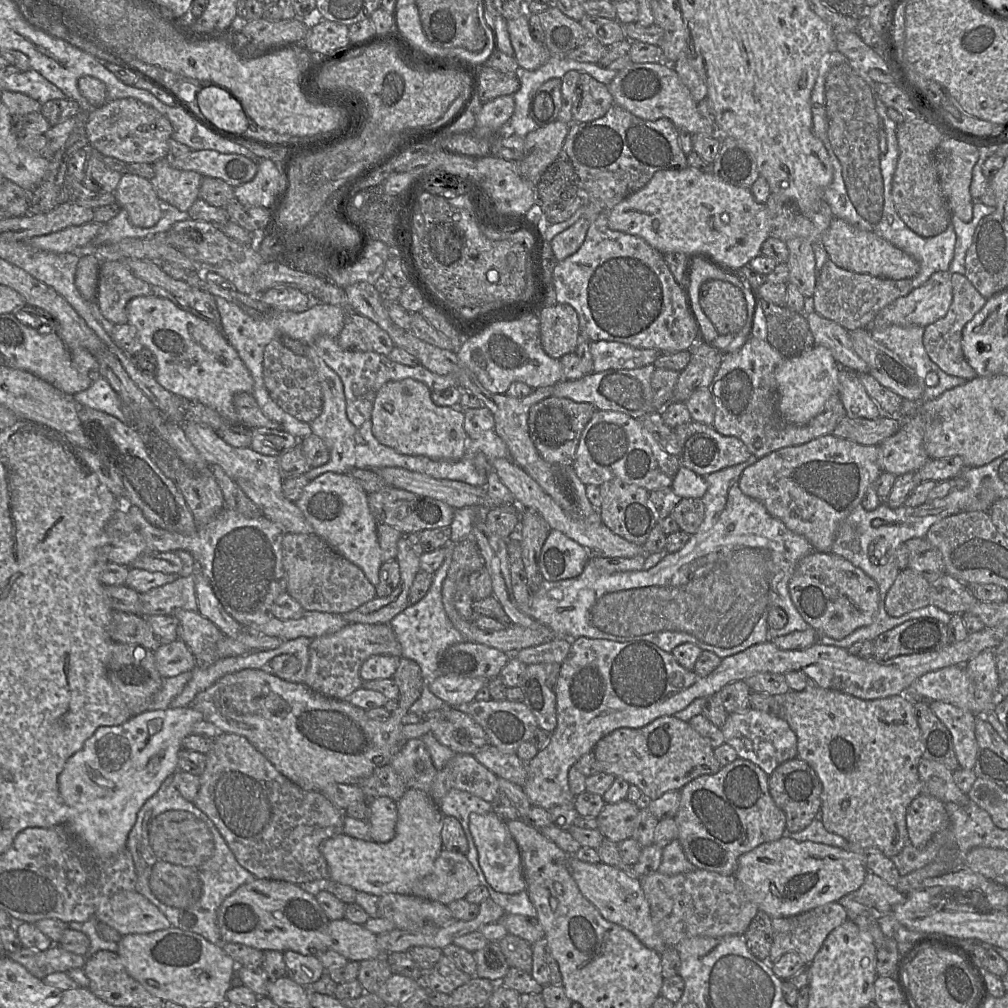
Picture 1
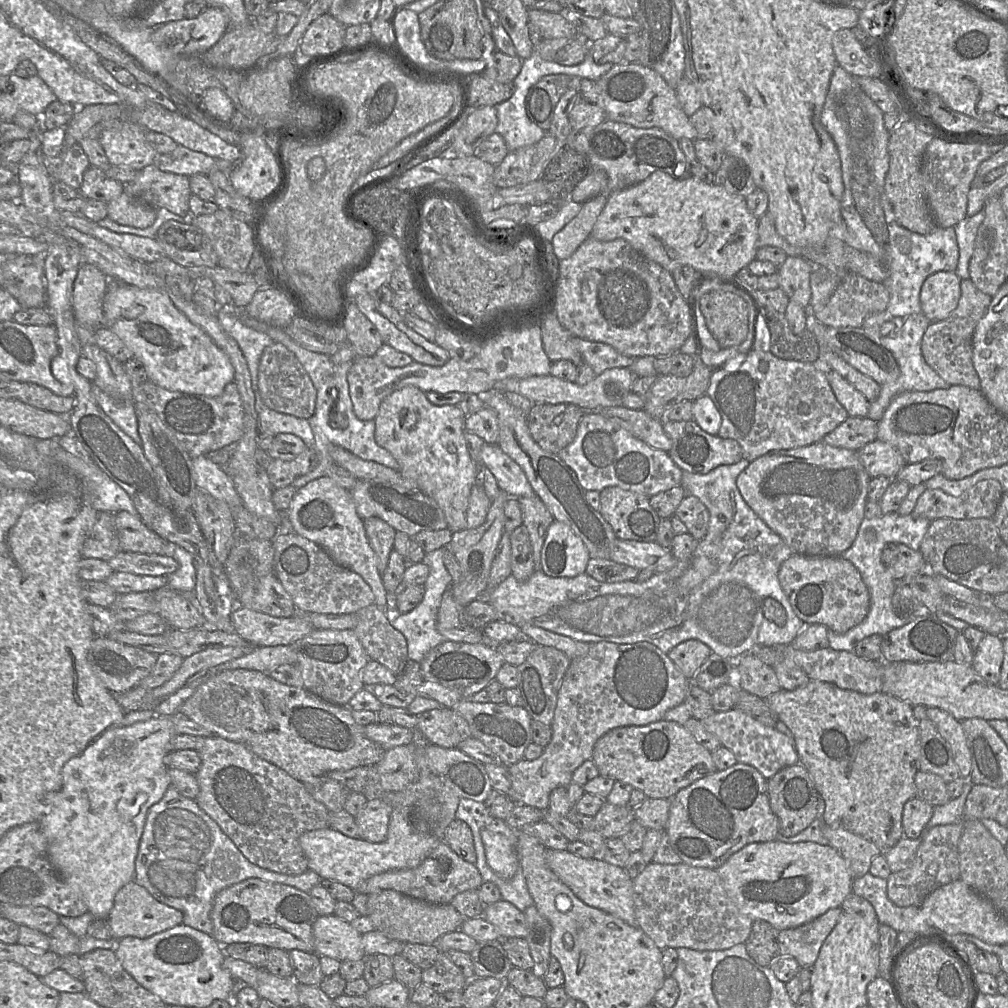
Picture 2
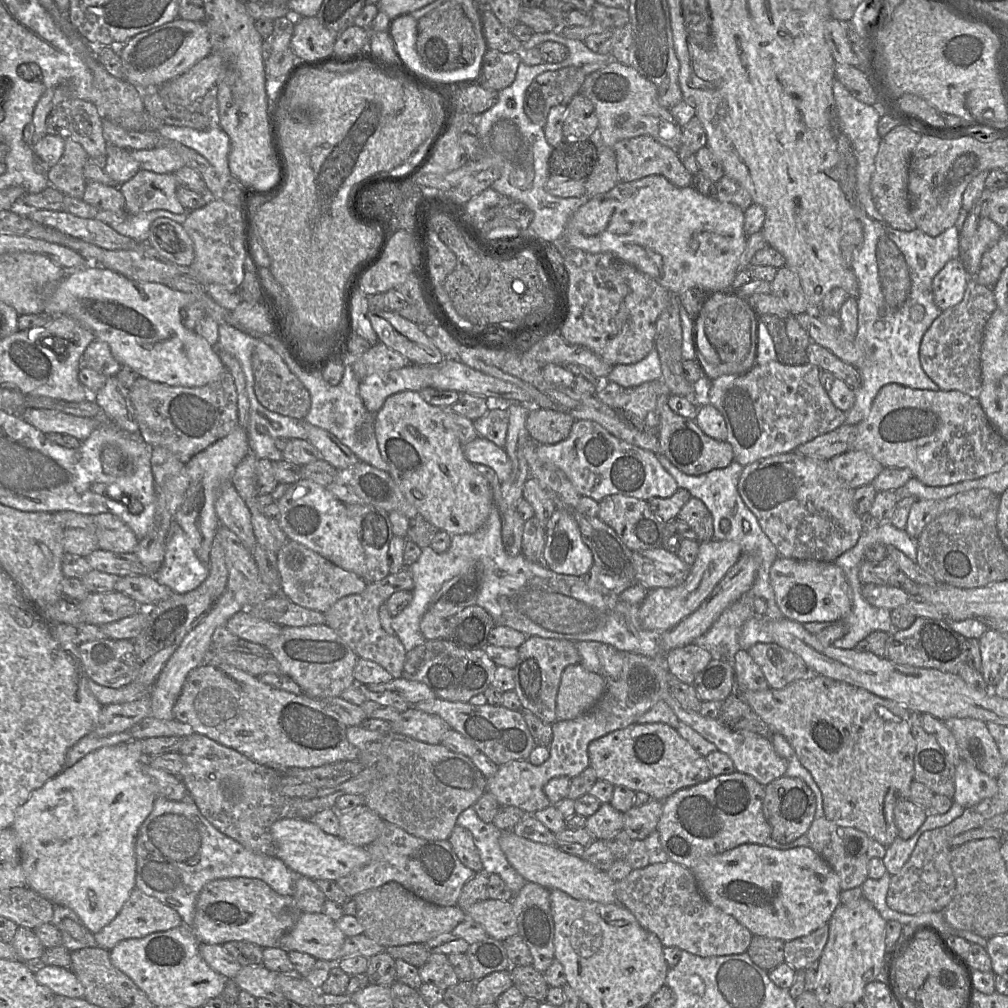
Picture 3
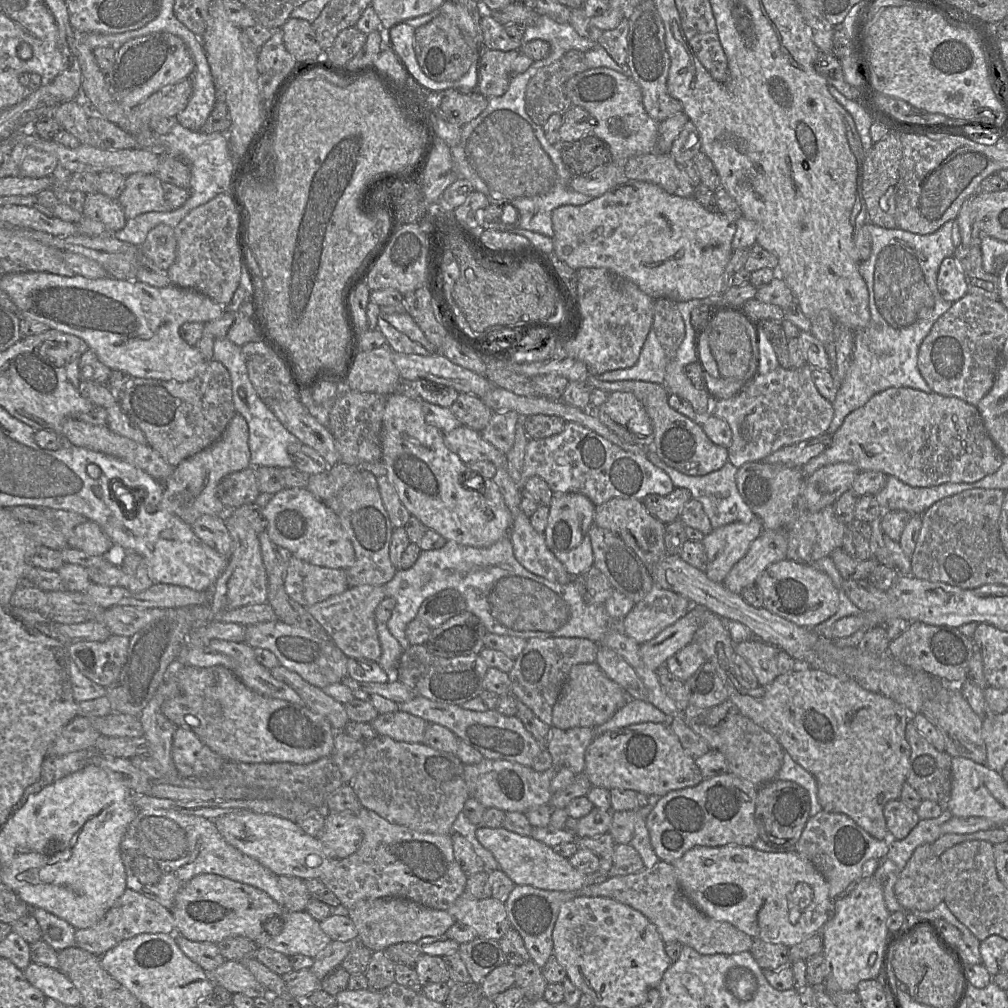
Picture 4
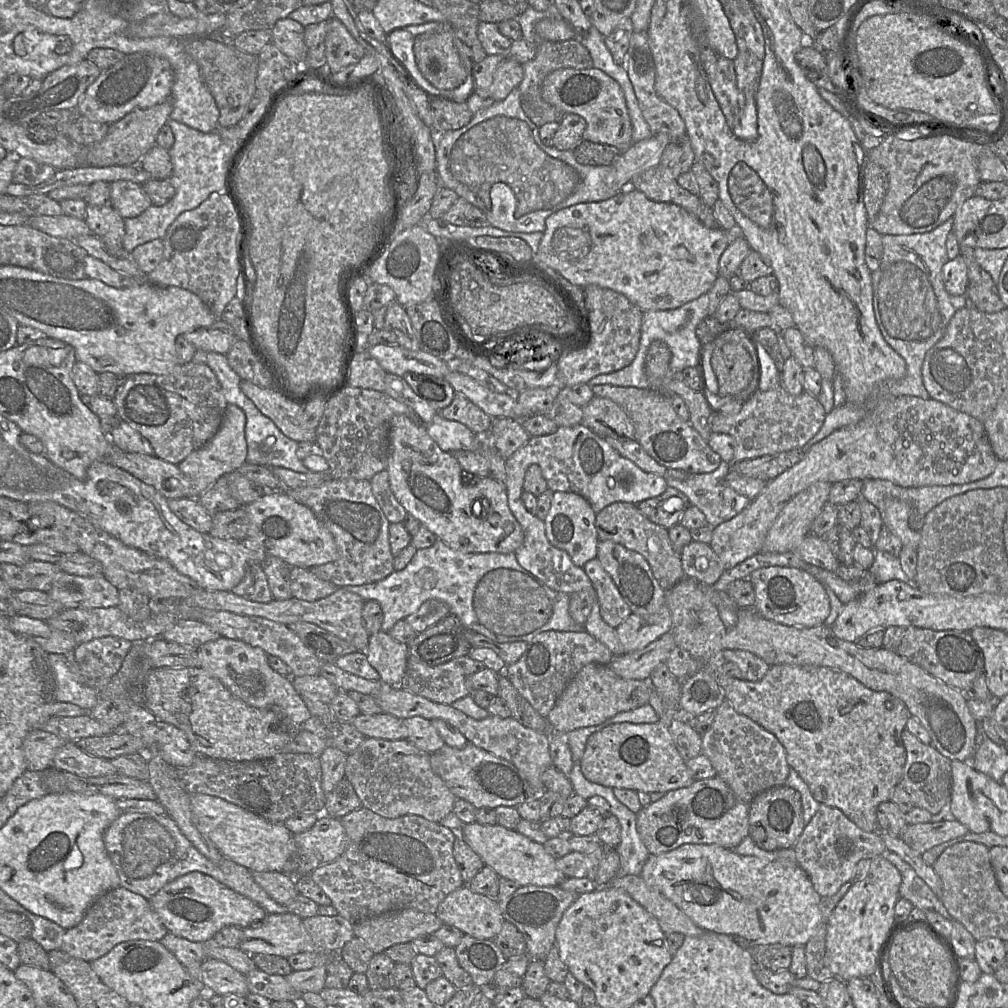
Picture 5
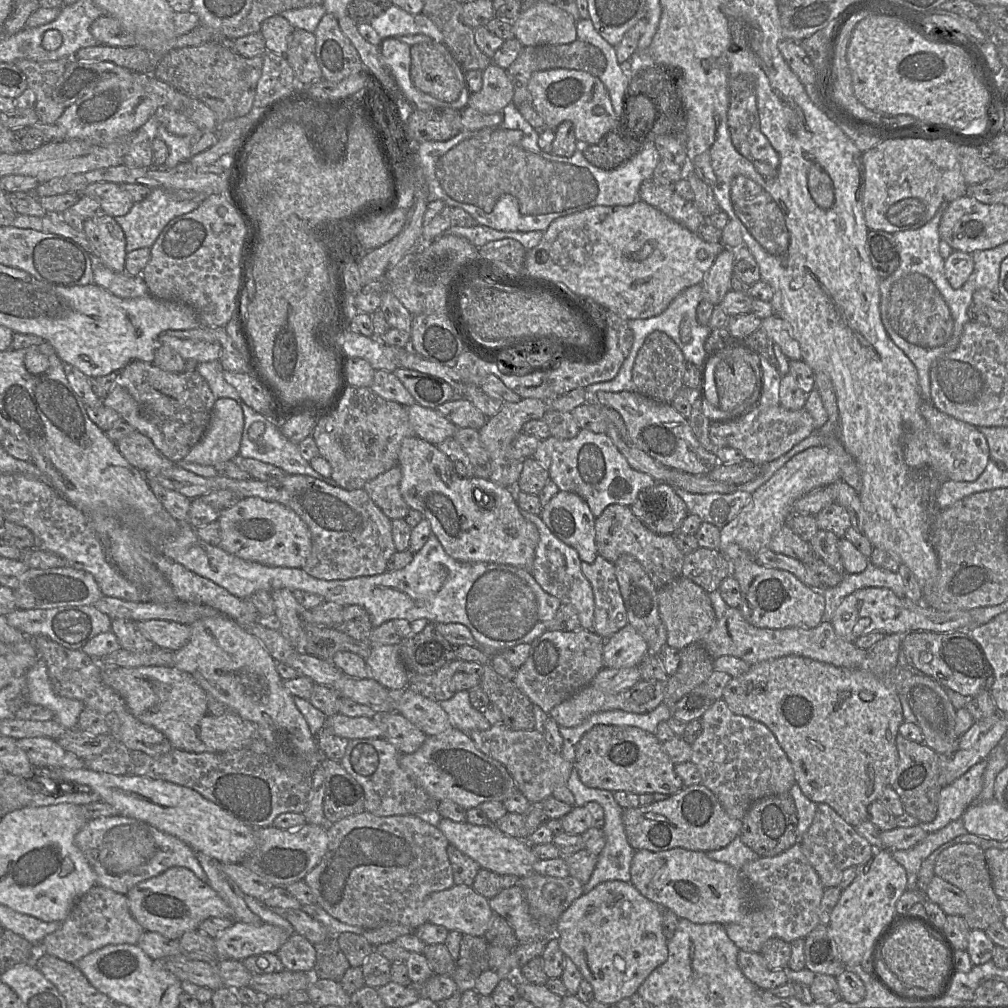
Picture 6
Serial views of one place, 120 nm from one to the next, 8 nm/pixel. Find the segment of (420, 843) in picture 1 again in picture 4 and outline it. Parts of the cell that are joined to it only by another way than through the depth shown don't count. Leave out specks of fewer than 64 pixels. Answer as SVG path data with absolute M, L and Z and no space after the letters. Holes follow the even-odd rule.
M240 811L222 815L214 823L225 841L256 859L277 876L295 876L302 880L320 879L332 861L319 838L306 834L296 822L289 819Z

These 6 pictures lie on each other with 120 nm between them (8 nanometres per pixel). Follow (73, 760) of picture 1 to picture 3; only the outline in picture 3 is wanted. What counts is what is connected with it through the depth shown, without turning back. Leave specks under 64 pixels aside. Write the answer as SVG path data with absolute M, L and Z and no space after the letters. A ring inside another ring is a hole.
M132 739L127 743L102 747L87 754L73 766L63 769L58 775L31 793L27 802L17 809L13 824L10 827L19 843L21 864L26 876L27 887L48 899L54 905L71 909L93 934L100 932L118 915L130 893L136 887L135 841L140 826L151 813L154 802L158 797L153 779L144 771L147 759L142 752L141 740Z

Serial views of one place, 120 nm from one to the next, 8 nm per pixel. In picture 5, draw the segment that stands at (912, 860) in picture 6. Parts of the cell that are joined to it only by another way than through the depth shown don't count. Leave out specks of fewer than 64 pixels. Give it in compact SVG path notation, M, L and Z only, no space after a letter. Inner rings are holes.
M885 852L885 858L900 872L900 898L908 900L915 908L922 911L935 911L951 921L956 921L949 915L940 898L916 874L911 866L894 852Z

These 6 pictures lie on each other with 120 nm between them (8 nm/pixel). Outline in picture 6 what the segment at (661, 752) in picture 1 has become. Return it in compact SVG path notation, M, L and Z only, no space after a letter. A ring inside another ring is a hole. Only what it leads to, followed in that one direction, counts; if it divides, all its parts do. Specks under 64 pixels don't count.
M596 725L587 731L576 744L576 757L573 763L580 780L590 788L626 791L640 794L662 793L669 796L684 788L681 778L675 772L675 764L663 751L662 743L655 734L633 726Z

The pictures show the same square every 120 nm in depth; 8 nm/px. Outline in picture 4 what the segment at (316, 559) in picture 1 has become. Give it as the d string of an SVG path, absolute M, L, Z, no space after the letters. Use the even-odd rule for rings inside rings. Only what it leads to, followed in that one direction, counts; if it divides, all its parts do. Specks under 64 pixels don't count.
M292 556L284 588L290 598L309 607L349 589L345 570L313 565Z

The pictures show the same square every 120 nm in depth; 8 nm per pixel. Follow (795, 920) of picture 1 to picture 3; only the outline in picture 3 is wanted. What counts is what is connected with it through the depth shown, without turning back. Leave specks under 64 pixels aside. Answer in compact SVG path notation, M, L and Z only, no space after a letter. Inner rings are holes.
M828 923L806 936L787 941L784 944L784 962L795 971L804 970L817 962L828 940Z

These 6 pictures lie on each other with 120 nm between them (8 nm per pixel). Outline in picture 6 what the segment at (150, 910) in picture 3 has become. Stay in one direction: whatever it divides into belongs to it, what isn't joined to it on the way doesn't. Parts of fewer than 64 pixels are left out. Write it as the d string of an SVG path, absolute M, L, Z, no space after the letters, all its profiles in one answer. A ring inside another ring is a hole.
M95 885L78 899L61 928L44 937L41 943L41 953L73 964L108 945L135 945L144 932L144 928L130 912L126 895Z

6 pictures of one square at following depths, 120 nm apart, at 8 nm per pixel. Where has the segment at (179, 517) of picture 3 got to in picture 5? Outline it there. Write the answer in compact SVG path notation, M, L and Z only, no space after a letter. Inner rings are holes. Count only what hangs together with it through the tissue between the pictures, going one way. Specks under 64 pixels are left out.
M228 404L223 422L214 437L202 447L191 452L178 464L179 469L189 479L191 484L189 498L198 499L221 476L238 470L246 463L245 424L246 416L244 411L237 405Z

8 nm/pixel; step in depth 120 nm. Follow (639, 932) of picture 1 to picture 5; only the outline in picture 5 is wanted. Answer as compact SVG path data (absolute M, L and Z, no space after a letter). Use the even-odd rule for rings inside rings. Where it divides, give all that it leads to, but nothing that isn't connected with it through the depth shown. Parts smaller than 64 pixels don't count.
M473 822L464 824L463 838L470 848L481 857L486 866L493 869L500 878L509 879L519 886L559 886L566 878L557 869L555 859L545 851L543 844L537 843L515 830L507 829L499 824L481 825Z

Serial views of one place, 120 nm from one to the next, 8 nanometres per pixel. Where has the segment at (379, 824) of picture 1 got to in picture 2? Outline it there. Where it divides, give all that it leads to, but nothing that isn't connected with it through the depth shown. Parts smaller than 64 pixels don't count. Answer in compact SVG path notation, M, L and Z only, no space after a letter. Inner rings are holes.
M368 800L354 817L359 829L359 838L372 843L385 841L391 813L392 808L386 800Z

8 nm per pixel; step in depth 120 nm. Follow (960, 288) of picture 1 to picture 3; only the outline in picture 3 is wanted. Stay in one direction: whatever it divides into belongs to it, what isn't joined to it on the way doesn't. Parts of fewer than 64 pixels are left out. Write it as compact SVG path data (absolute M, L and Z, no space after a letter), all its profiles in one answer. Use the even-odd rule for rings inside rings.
M969 279L963 299L943 311L924 334L919 358L924 372L943 391L960 391L978 399L982 391L981 347L987 321L997 305L993 287Z

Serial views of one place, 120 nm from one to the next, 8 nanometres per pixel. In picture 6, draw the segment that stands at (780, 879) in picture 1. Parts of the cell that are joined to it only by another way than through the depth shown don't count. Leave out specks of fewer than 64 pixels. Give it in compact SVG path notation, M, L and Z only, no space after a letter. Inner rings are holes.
M676 847L661 852L636 850L630 866L630 883L647 899L662 909L673 911L679 919L695 924L739 924L751 908L752 893L741 872L730 865L710 859L706 852Z

